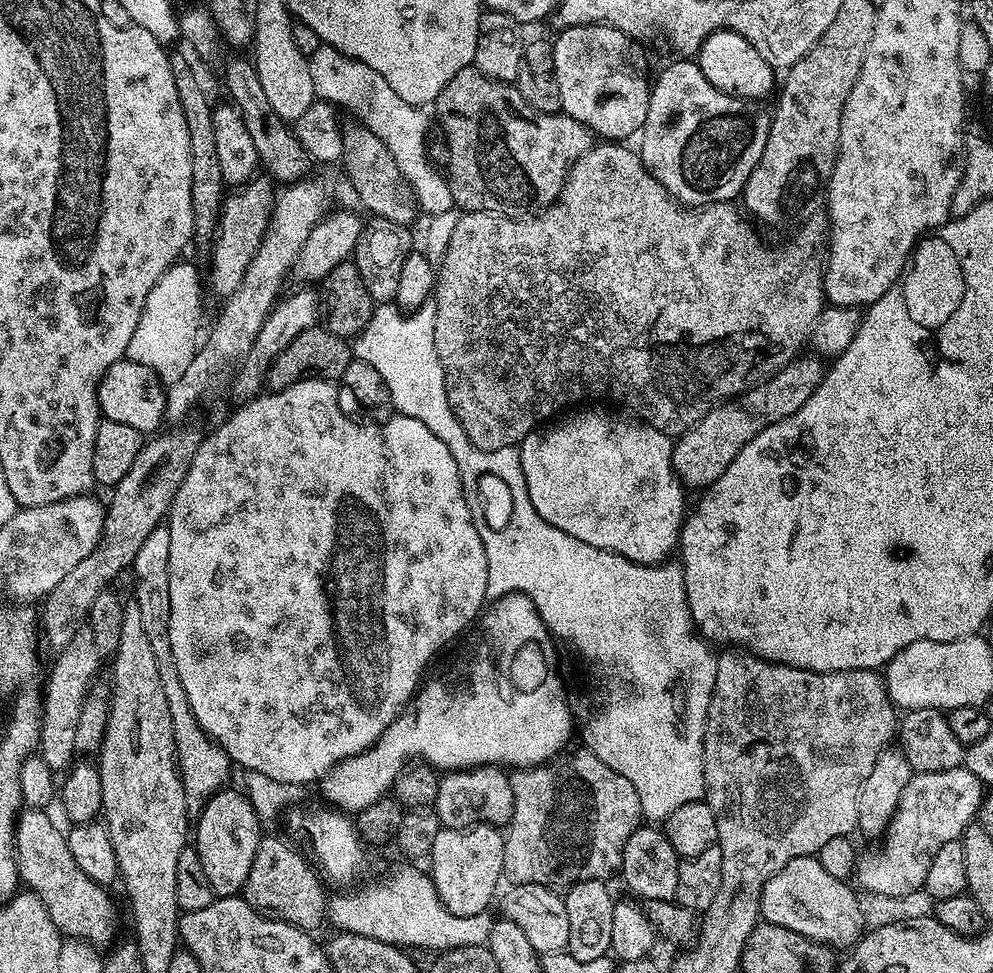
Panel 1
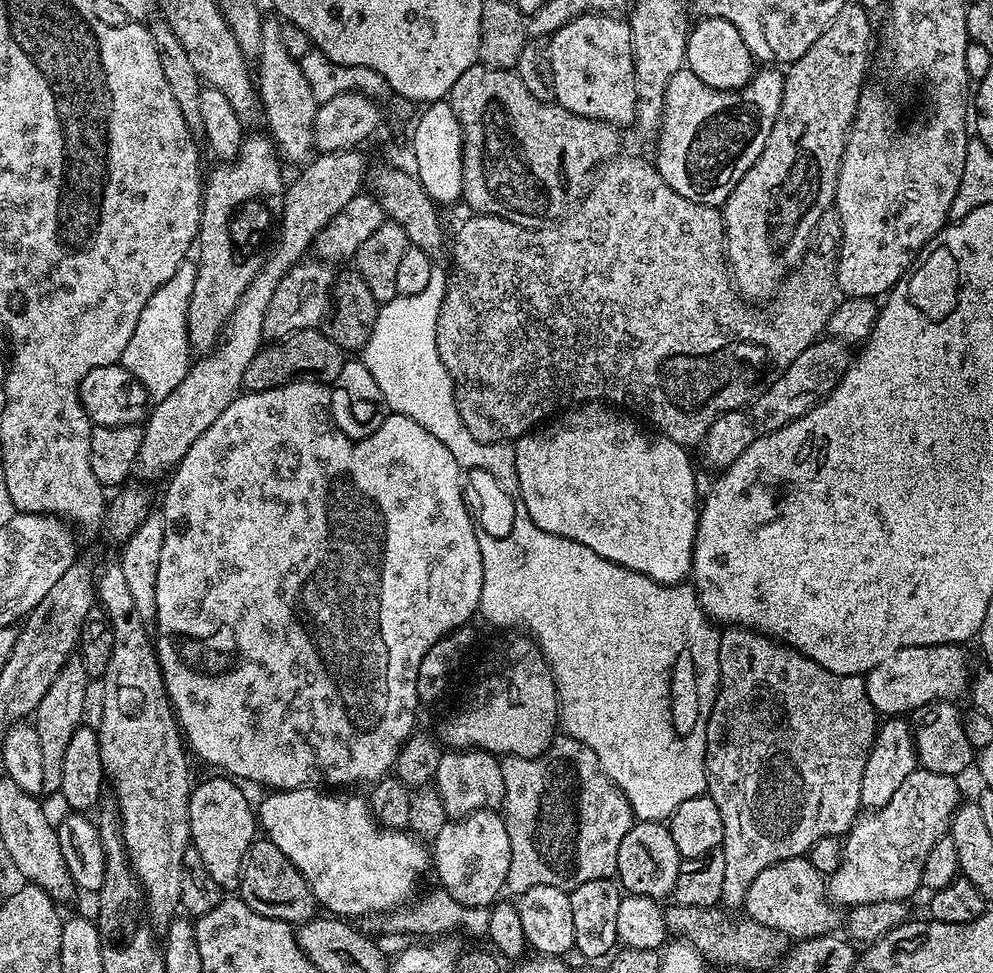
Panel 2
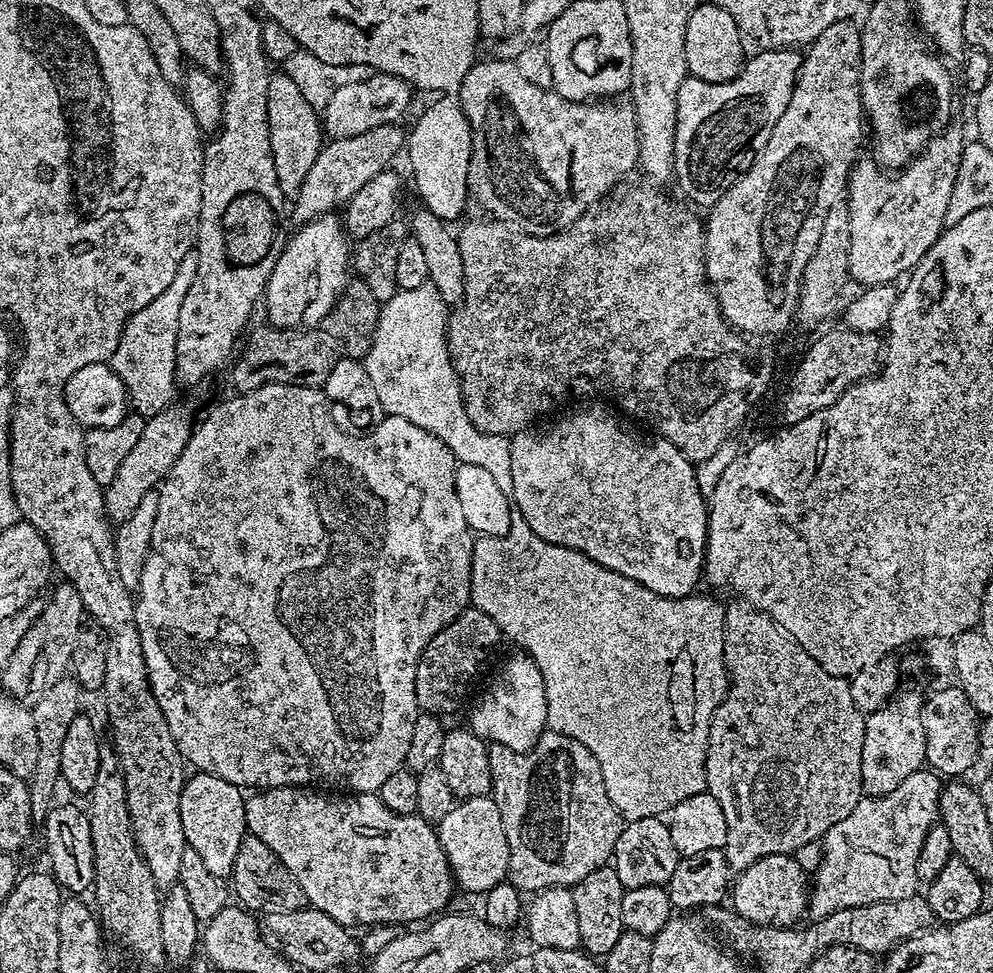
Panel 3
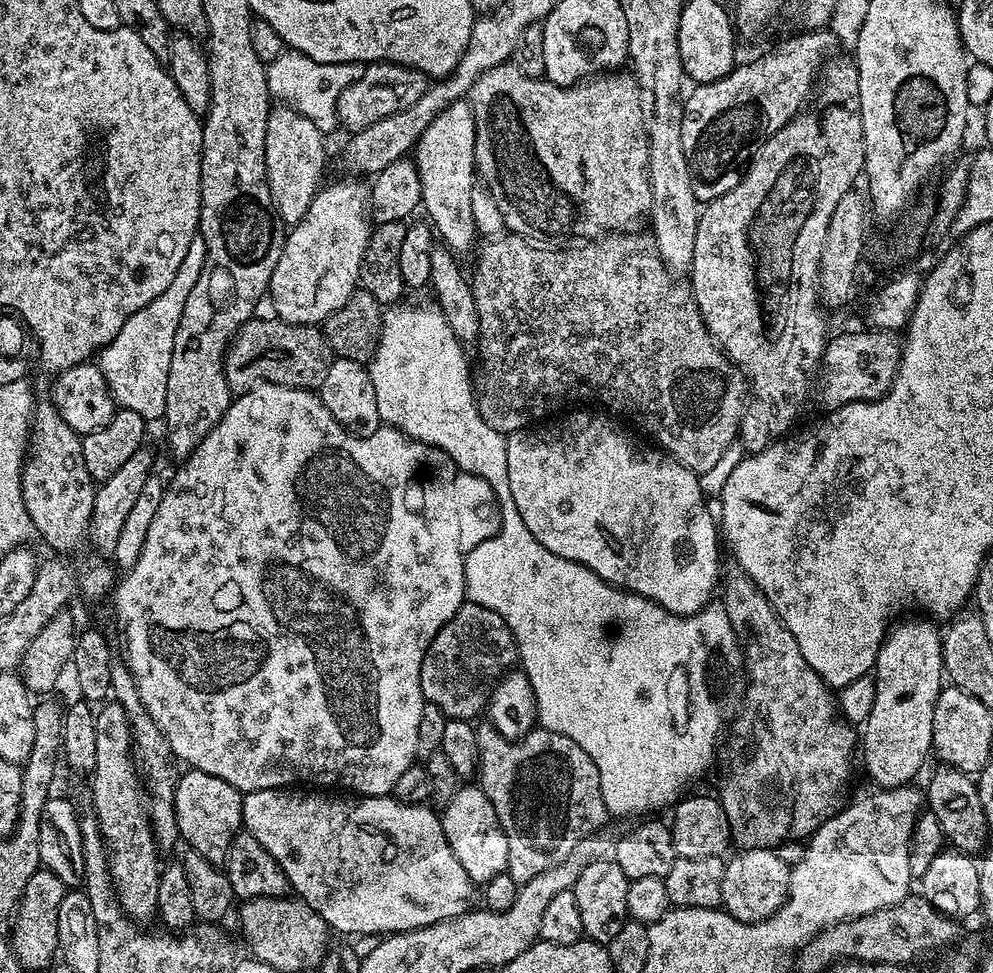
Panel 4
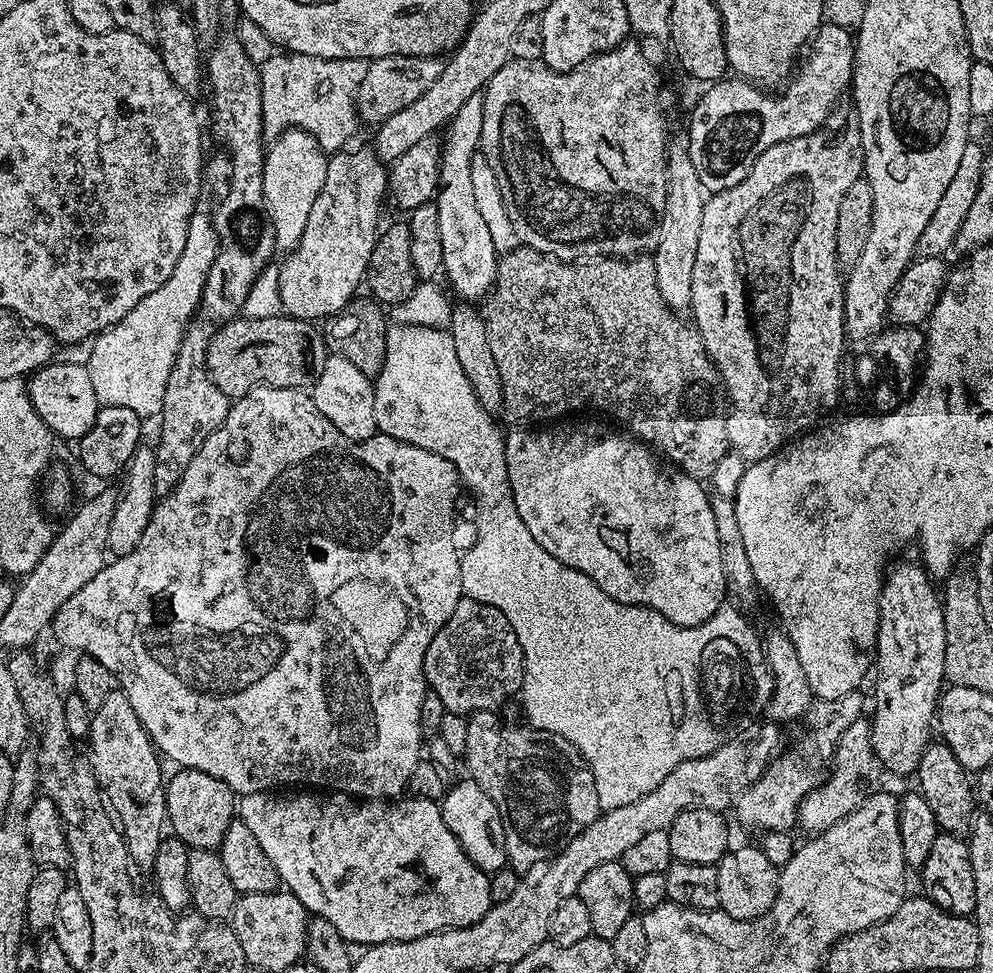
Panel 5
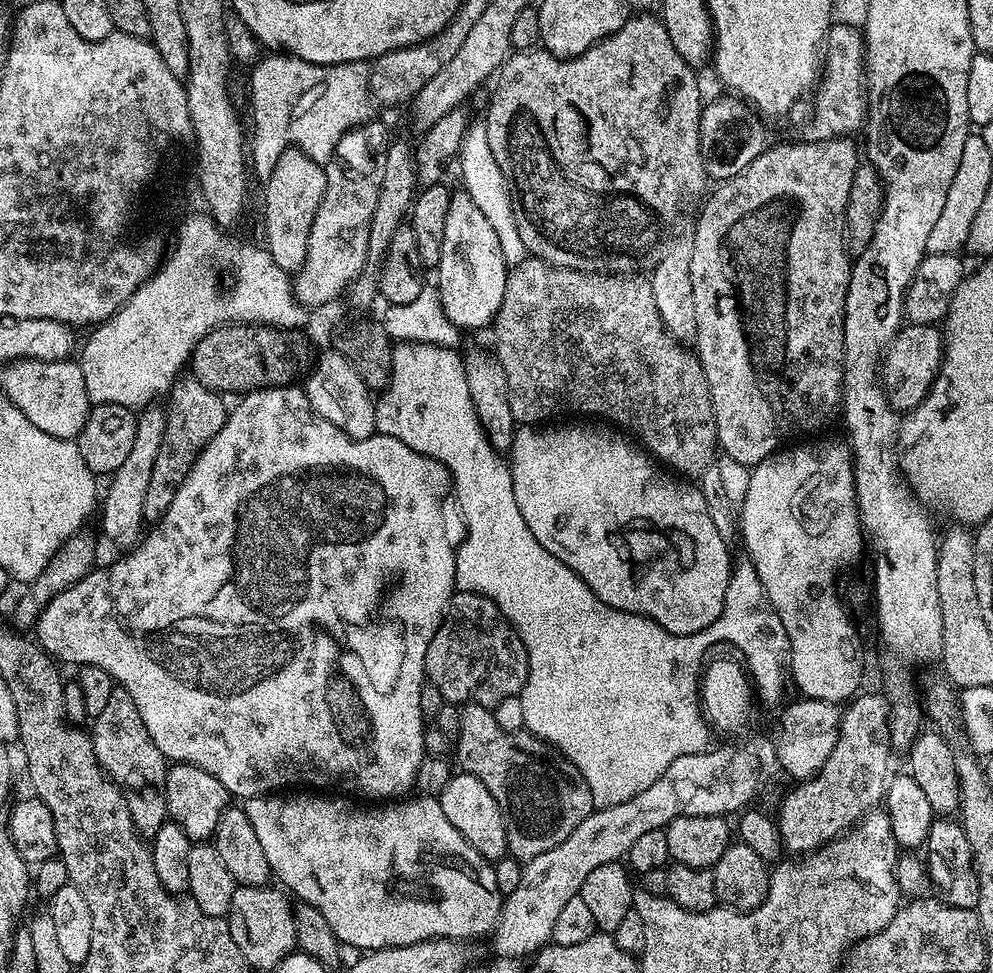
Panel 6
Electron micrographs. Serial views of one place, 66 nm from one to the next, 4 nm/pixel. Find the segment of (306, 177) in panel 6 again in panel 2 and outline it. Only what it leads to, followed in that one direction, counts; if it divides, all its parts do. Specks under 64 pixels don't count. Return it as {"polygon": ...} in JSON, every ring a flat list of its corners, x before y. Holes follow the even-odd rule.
{"polygon":[[265,19,262,26,262,46,258,57,258,63,260,63,258,91,262,120,265,125,268,123,266,130,276,152,285,161,288,159,304,162,314,152,312,131,314,130,314,114,318,102,310,90,310,82,306,82,306,74,302,74,299,59,291,57,289,51,286,50,280,33,281,21,276,20]]}

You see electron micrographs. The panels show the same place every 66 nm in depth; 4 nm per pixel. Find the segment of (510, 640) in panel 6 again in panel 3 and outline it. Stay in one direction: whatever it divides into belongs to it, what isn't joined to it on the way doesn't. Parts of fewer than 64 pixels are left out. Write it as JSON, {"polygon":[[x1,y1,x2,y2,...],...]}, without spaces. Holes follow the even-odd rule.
{"polygon":[[469,606,454,618,422,650,418,670,414,674,414,690,421,713,439,718,447,718,464,704,468,691,472,688,472,679,480,672,480,667,488,660,488,655,502,640,499,626,482,610]]}

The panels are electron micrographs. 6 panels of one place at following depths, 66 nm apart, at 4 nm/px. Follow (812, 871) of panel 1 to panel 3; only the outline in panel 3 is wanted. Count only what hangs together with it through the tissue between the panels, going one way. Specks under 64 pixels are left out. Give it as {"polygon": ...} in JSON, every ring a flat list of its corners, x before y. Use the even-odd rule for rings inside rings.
{"polygon":[[770,854,742,870,730,884,730,907,736,915,764,928,790,928,801,923,810,895,810,880,795,855]]}

